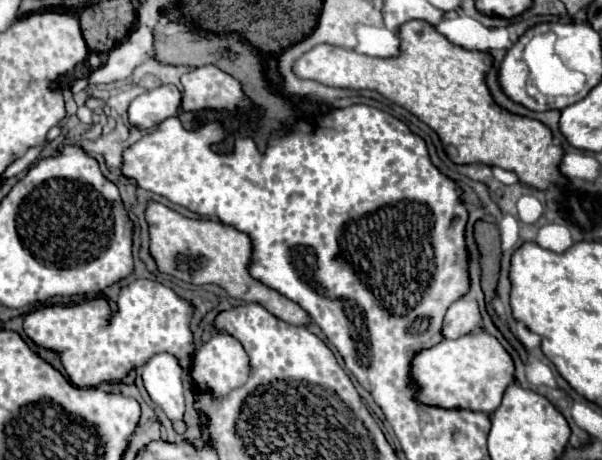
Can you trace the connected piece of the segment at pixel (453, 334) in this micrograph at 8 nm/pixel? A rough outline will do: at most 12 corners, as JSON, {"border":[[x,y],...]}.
{"border":[[455,300],[443,318],[443,338],[459,338],[481,324],[477,302]]}

